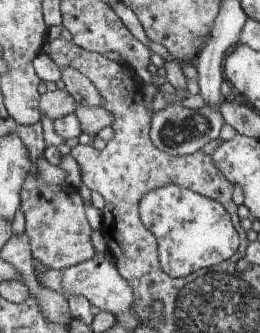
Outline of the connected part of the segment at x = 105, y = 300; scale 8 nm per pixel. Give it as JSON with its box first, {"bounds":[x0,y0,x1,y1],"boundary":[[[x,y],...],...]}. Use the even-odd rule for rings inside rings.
{"bounds":[61,253,135,313],"boundary":[[[97,253],[92,259],[61,270],[64,296],[68,294],[83,295],[91,305],[102,311],[118,313],[134,313],[135,292],[127,279],[120,275],[119,268],[106,259],[105,253]]]}

